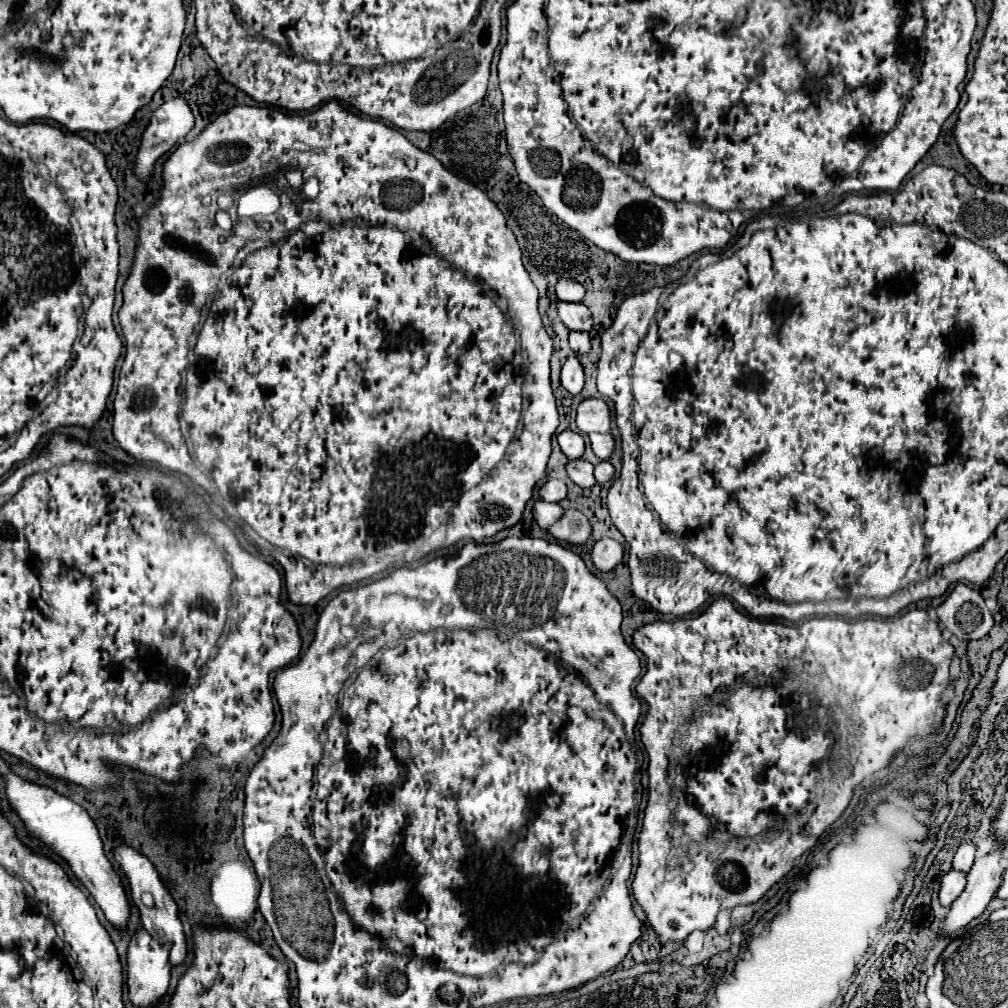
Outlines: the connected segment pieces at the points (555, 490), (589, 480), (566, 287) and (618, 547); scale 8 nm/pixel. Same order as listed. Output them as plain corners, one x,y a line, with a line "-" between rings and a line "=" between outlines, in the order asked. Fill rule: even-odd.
549,479
549,481
541,487
539,495
541,495
543,501
559,503
559,501
565,499
565,495
567,495
567,485
565,485
563,481
559,481
559,479
=
575,459
575,461
569,461
567,463
567,473
571,477
571,481
583,489
589,489
593,487
597,481
593,477
593,465
583,461
583,459
=
559,279
557,297
559,301
565,301
565,303
581,303
585,297
585,289
573,279
=
603,537
595,543
595,547
591,551
591,557
593,557
593,563
599,571
603,571
603,573
613,571
623,559
623,545
615,539

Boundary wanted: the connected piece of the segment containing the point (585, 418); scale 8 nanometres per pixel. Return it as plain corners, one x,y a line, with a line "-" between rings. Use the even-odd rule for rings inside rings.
585,399
577,407
579,433
609,433
611,411
603,399

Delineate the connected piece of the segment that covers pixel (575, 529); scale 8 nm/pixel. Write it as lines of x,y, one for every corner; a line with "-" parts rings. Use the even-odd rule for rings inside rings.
567,509
561,521
549,529
549,533
571,545
585,545
591,539
593,527
583,513
579,513
577,509

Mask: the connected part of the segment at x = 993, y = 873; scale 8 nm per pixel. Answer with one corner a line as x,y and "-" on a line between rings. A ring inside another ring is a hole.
993,843
987,855
975,859
971,871
967,873
967,887
963,895
957,901
953,901
949,909
945,921
947,933
963,931
975,917
979,917
985,911
989,901
995,897
1003,879
1003,849
1005,847

